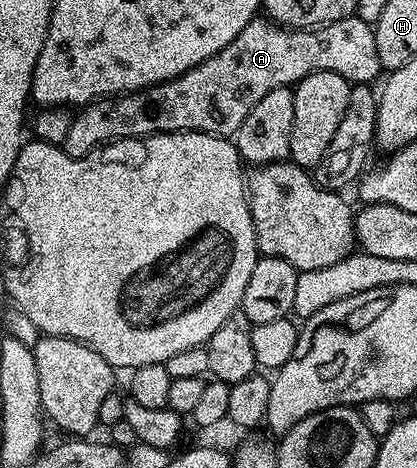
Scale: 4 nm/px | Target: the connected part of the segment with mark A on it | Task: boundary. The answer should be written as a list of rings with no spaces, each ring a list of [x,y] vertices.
[[[268,16],[252,18],[215,56],[203,60],[186,74],[173,78],[170,82],[160,82],[158,86],[148,86],[143,92],[118,94],[111,98],[98,98],[96,102],[78,109],[72,115],[70,131],[67,132],[63,149],[67,156],[82,158],[105,145],[106,142],[118,142],[121,138],[143,138],[151,134],[176,134],[194,130],[200,134],[218,134],[220,138],[229,138],[236,135],[237,130],[247,120],[247,112],[267,96],[275,88],[294,87],[307,76],[315,72],[335,72],[343,76],[351,84],[373,84],[376,78],[382,77],[379,51],[375,48],[375,32],[372,25],[356,16],[335,20],[331,24],[320,28],[306,28],[295,30],[288,26],[280,26]]]

